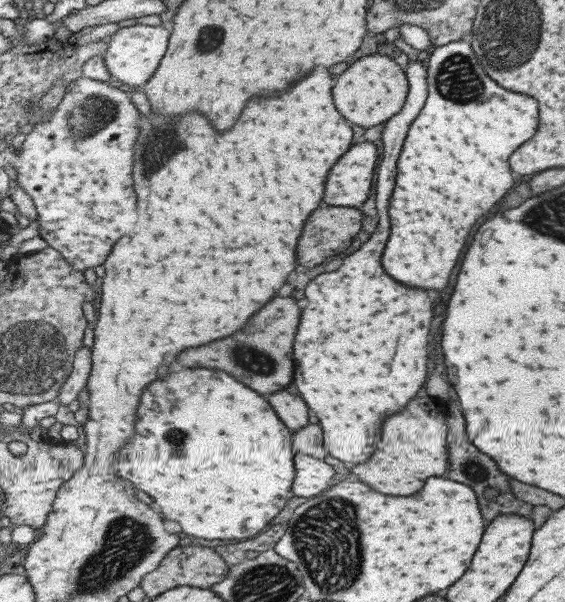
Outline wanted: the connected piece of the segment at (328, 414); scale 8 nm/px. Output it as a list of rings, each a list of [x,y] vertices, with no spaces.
[[[417,59],[410,61],[406,70],[410,81],[407,109],[395,115],[383,127],[383,165],[379,165],[379,185],[377,185],[377,209],[381,215],[379,229],[357,253],[349,255],[339,271],[323,273],[311,281],[307,287],[309,305],[307,317],[303,317],[303,329],[299,329],[299,345],[295,345],[295,357],[299,357],[299,377],[295,377],[297,389],[309,403],[311,411],[321,419],[325,429],[325,450],[328,454],[344,462],[347,466],[367,463],[377,451],[377,443],[383,433],[383,423],[391,415],[403,411],[411,399],[419,395],[429,379],[429,335],[433,323],[433,301],[427,291],[411,289],[399,285],[391,275],[385,273],[381,259],[385,245],[391,235],[389,205],[397,187],[397,159],[403,151],[407,131],[411,121],[417,119],[427,101],[427,69]]]

